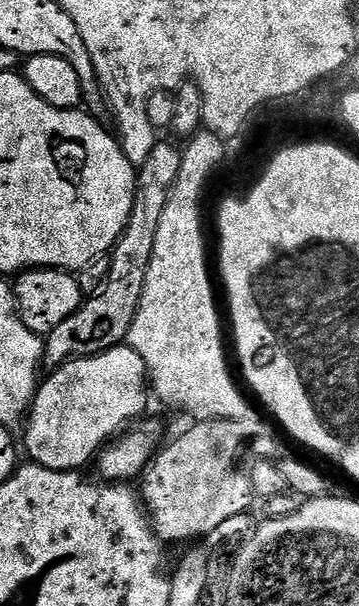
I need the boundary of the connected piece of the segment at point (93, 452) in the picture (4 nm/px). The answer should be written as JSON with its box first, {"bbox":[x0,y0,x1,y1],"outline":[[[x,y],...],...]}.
{"bbox":[23,346,149,472],"outline":[[[120,346],[96,356],[70,360],[68,364],[54,369],[50,375],[48,380],[46,377],[38,385],[35,398],[31,401],[30,413],[25,420],[27,433],[23,436],[23,444],[31,455],[28,457],[49,470],[73,472],[86,469],[90,460],[92,463],[128,425],[138,421],[146,413],[143,411],[147,408],[147,392],[149,396],[147,364],[141,362],[141,354],[137,354],[137,350],[132,348]]]}

